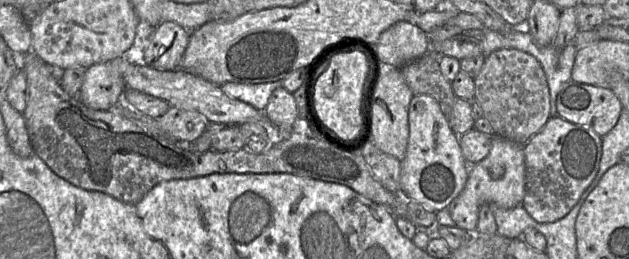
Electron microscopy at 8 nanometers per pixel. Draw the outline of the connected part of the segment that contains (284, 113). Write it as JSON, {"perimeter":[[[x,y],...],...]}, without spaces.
{"perimeter":[[[283,86],[275,89],[269,97],[263,113],[279,131],[291,131],[297,118],[297,106],[293,94]]]}

